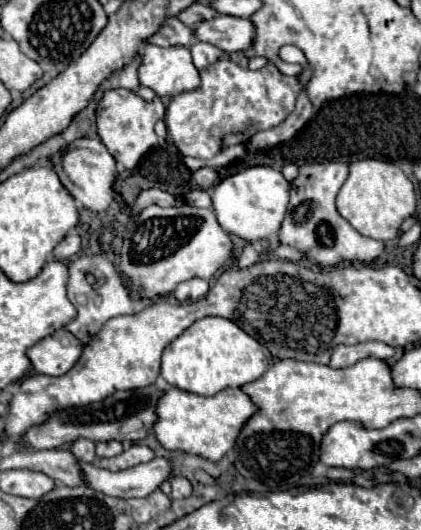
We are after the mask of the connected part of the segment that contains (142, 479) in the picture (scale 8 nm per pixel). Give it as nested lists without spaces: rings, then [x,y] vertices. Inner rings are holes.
[[[155,457],[149,463],[141,463],[123,471],[101,469],[93,463],[79,463],[79,467],[83,473],[83,483],[89,489],[119,499],[147,497],[165,479],[169,479],[169,463],[161,457]]]

